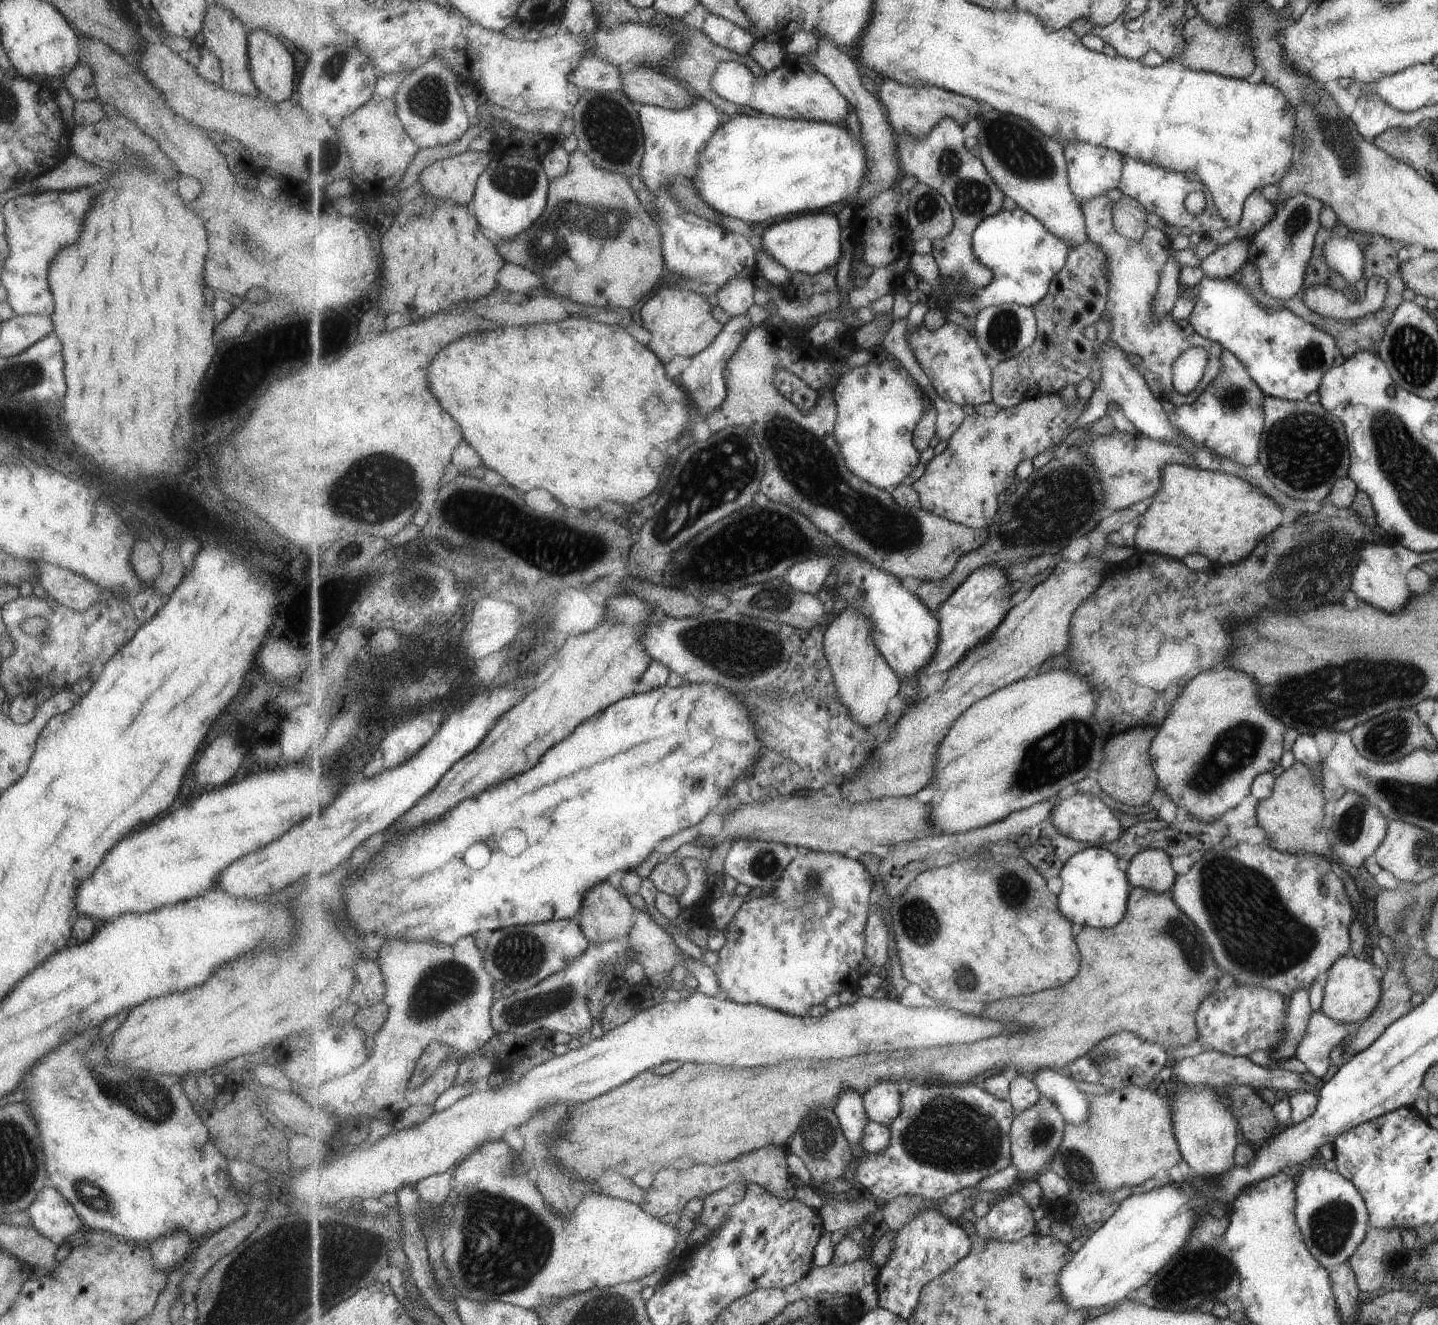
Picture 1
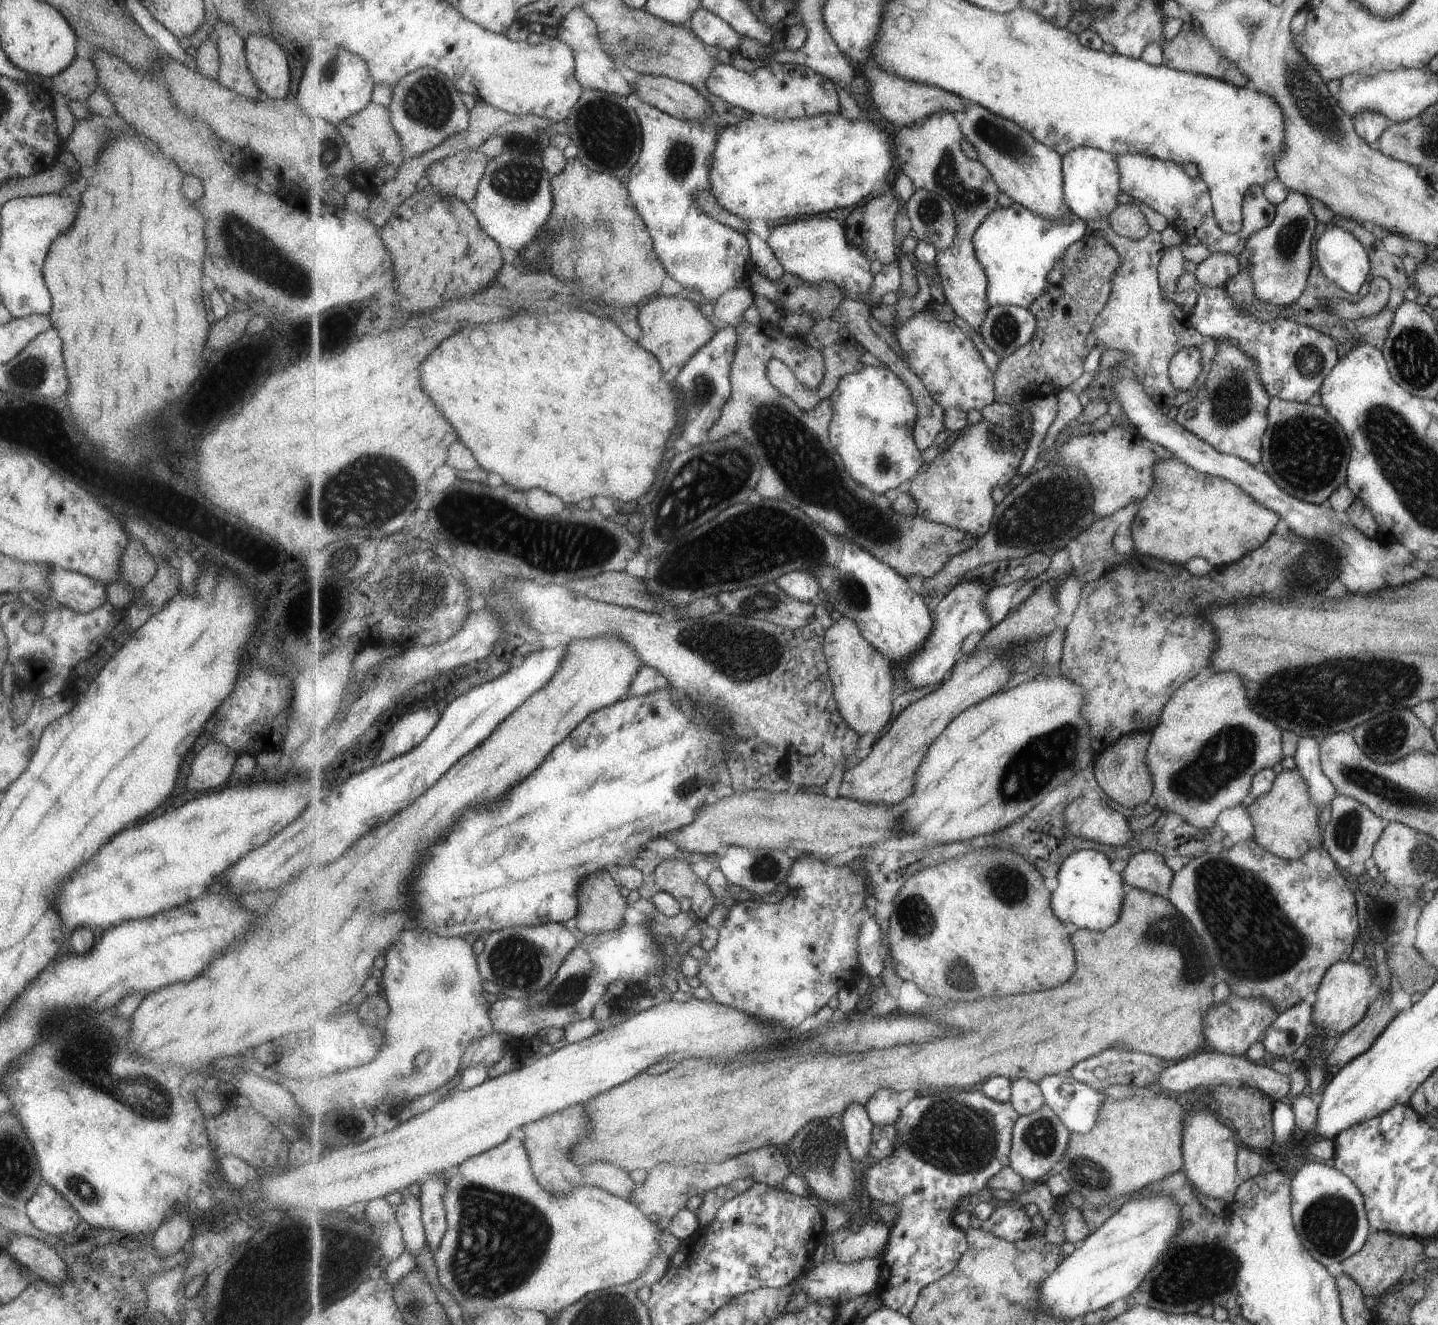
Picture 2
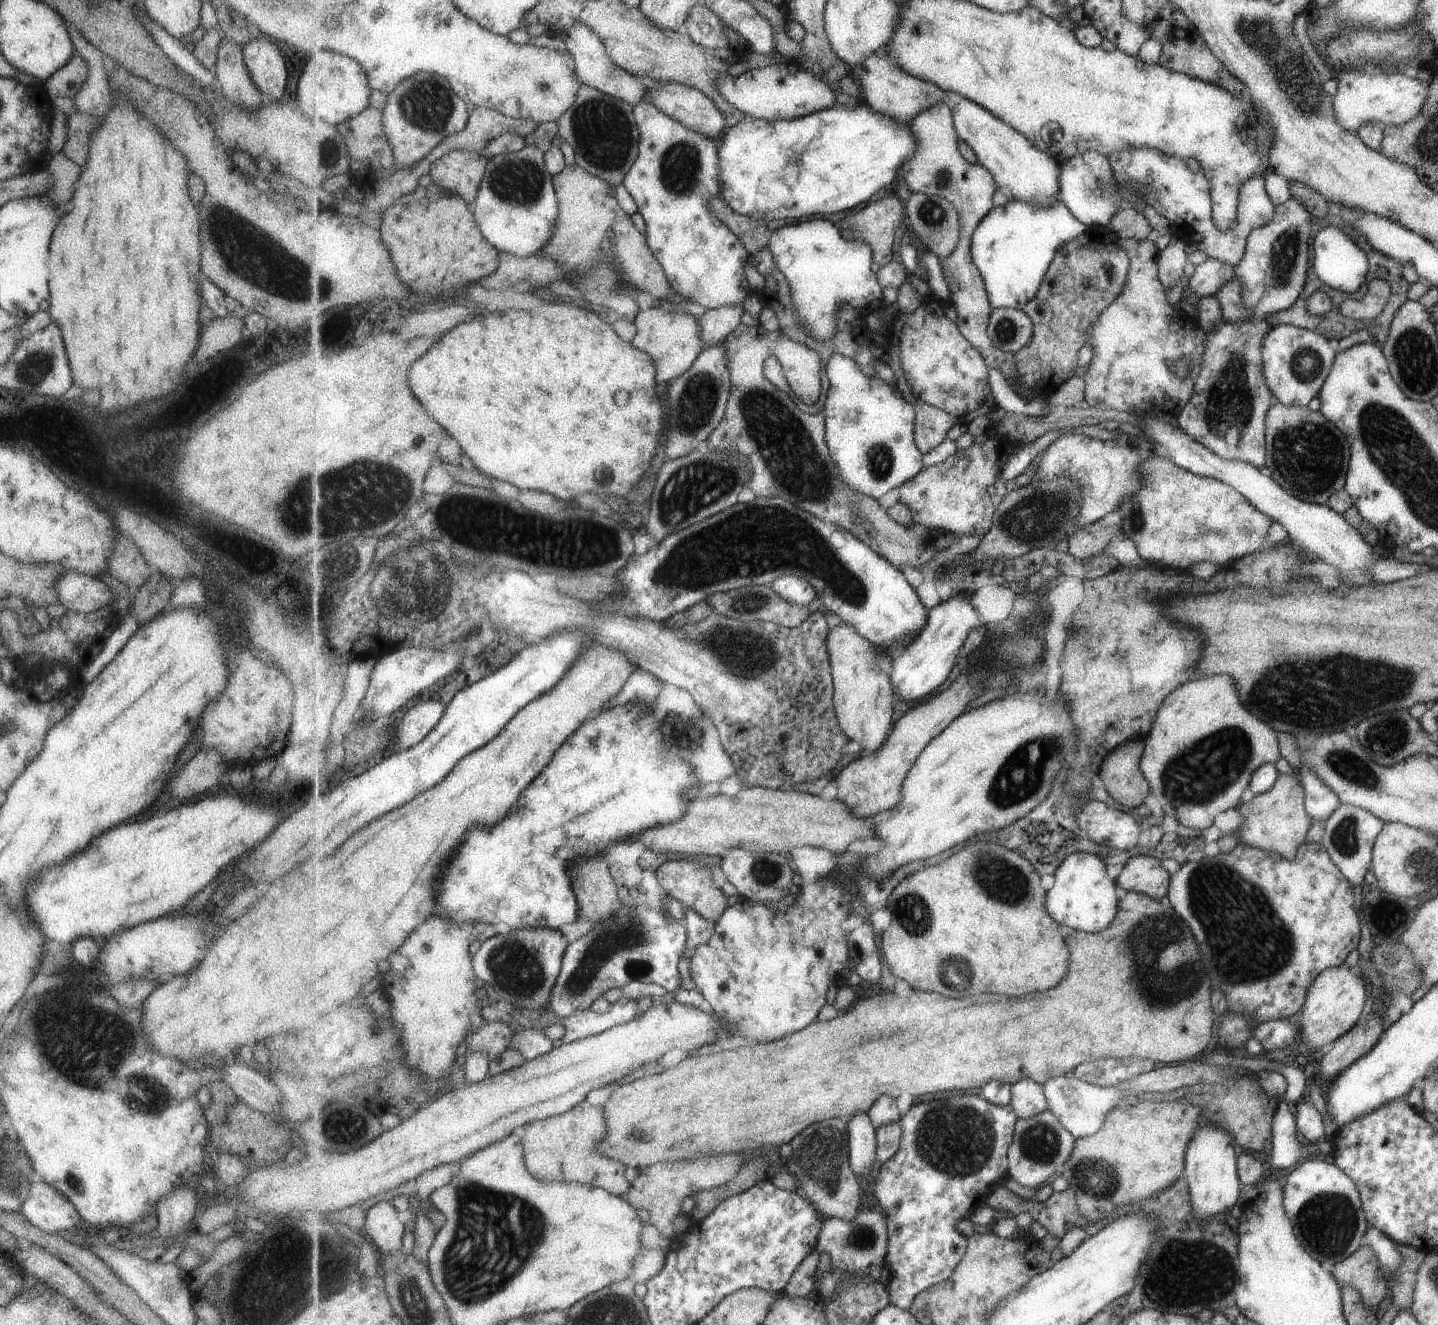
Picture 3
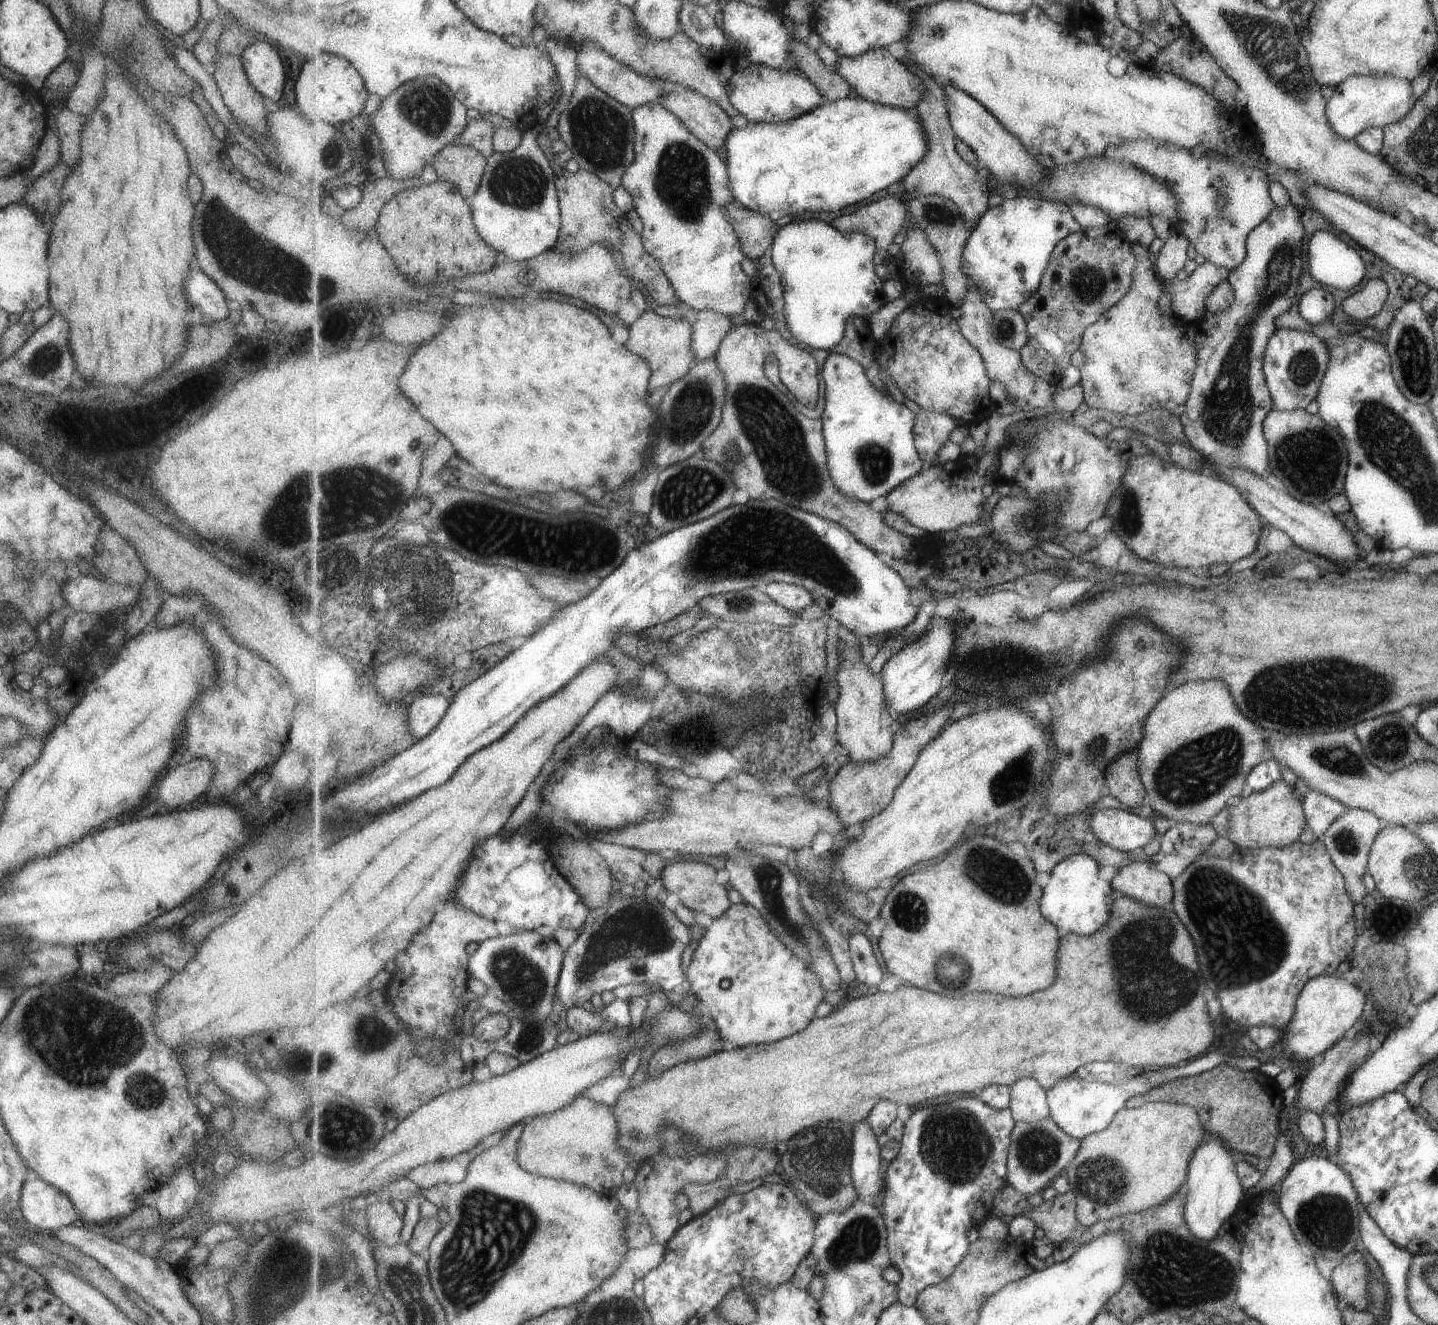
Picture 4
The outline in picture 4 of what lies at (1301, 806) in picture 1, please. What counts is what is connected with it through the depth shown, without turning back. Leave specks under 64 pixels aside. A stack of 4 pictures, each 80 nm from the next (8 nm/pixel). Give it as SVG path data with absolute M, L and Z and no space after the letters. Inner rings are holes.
M1283 779L1273 782L1265 790L1245 794L1242 793L1227 806L1229 822L1223 830L1236 848L1258 849L1261 847L1283 848L1293 844L1301 834L1305 819L1301 812L1301 802L1293 796L1293 788L1287 786Z

